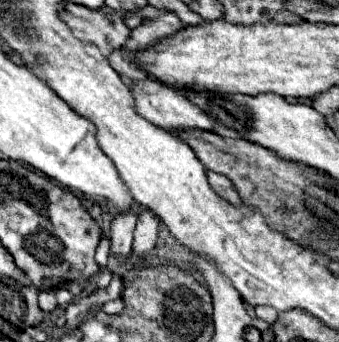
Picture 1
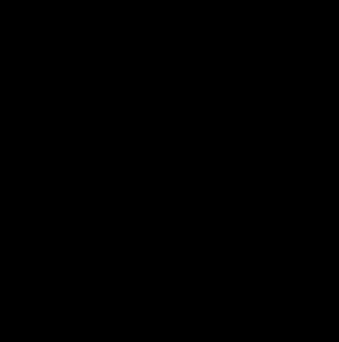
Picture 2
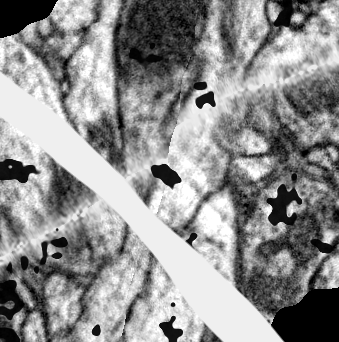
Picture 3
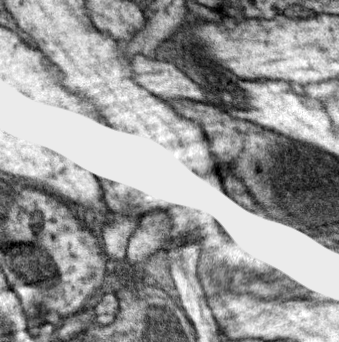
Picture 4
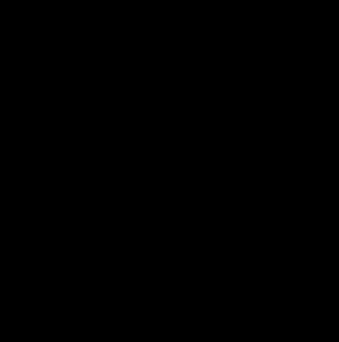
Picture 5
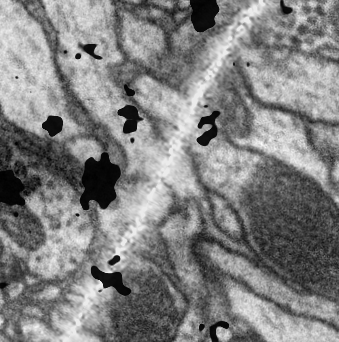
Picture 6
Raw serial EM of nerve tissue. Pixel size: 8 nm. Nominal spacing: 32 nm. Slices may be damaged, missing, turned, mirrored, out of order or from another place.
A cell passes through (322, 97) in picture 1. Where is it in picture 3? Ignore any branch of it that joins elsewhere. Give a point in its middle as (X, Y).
(61, 47)

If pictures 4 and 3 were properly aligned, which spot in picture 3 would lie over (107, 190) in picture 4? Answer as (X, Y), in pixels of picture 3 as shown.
(208, 191)

